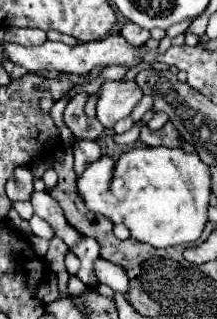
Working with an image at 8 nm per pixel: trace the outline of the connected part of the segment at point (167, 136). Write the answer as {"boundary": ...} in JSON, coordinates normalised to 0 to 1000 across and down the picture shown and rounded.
{"boundary":[[[668,386],[650,398],[650,442],[668,455],[724,461],[724,455],[760,455],[760,461],[834,461],[834,423],[806,404],[797,386],[770,386],[751,404],[733,411],[696,411]]]}

